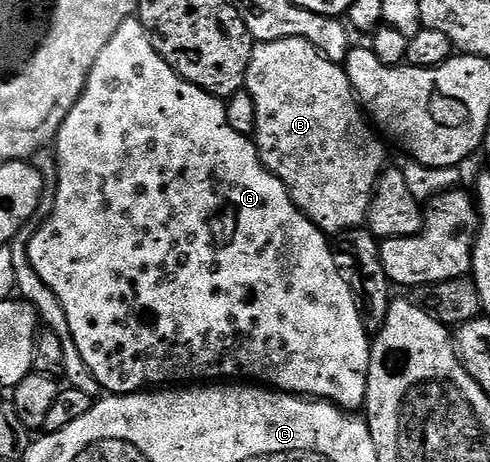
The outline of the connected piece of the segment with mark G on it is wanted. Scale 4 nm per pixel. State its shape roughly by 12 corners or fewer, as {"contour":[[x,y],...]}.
{"contour":[[138,19],[27,244],[111,395],[359,411],[328,234]]}

